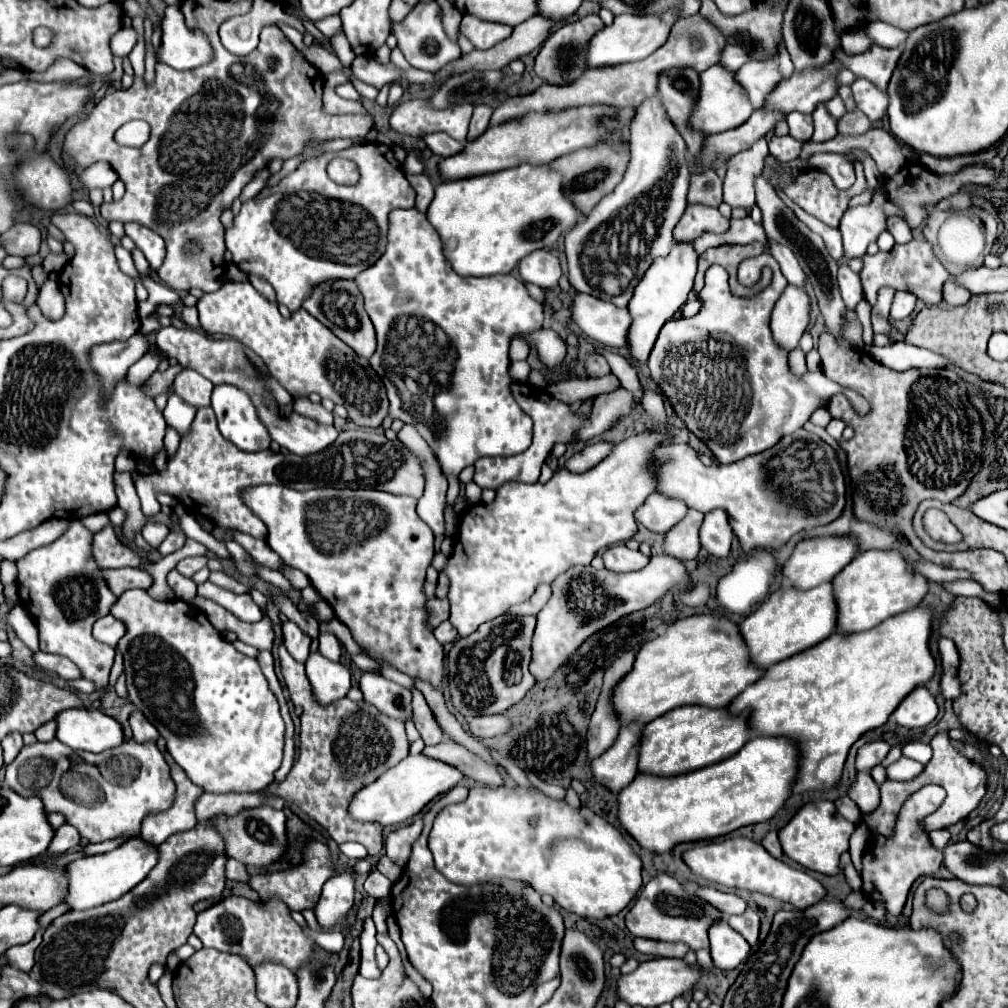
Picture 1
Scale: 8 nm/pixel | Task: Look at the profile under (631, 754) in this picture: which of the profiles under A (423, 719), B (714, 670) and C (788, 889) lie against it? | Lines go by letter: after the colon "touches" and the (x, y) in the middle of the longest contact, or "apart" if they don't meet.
A: apart
B: touches (633, 722)
C: apart

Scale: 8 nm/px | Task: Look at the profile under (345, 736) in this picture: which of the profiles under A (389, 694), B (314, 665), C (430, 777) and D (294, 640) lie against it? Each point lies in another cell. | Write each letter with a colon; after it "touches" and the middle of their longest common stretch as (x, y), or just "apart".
A: touches (383, 712)
B: touches (313, 691)
C: touches (364, 786)
D: touches (291, 655)

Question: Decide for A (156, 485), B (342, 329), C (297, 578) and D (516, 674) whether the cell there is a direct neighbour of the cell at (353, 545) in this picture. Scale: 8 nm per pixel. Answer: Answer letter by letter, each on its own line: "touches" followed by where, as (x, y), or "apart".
A: touches (308, 490)
B: apart
C: touches (301, 572)
D: touches (444, 670)

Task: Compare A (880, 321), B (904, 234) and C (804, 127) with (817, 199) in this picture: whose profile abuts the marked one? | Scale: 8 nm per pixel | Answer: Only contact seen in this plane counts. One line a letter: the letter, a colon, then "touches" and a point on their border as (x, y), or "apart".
A: apart
B: apart
C: apart

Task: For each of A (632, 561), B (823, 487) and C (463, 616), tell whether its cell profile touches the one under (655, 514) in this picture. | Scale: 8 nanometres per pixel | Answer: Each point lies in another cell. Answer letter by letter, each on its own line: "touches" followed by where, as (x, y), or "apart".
A: apart
B: touches (674, 498)
C: touches (641, 504)

